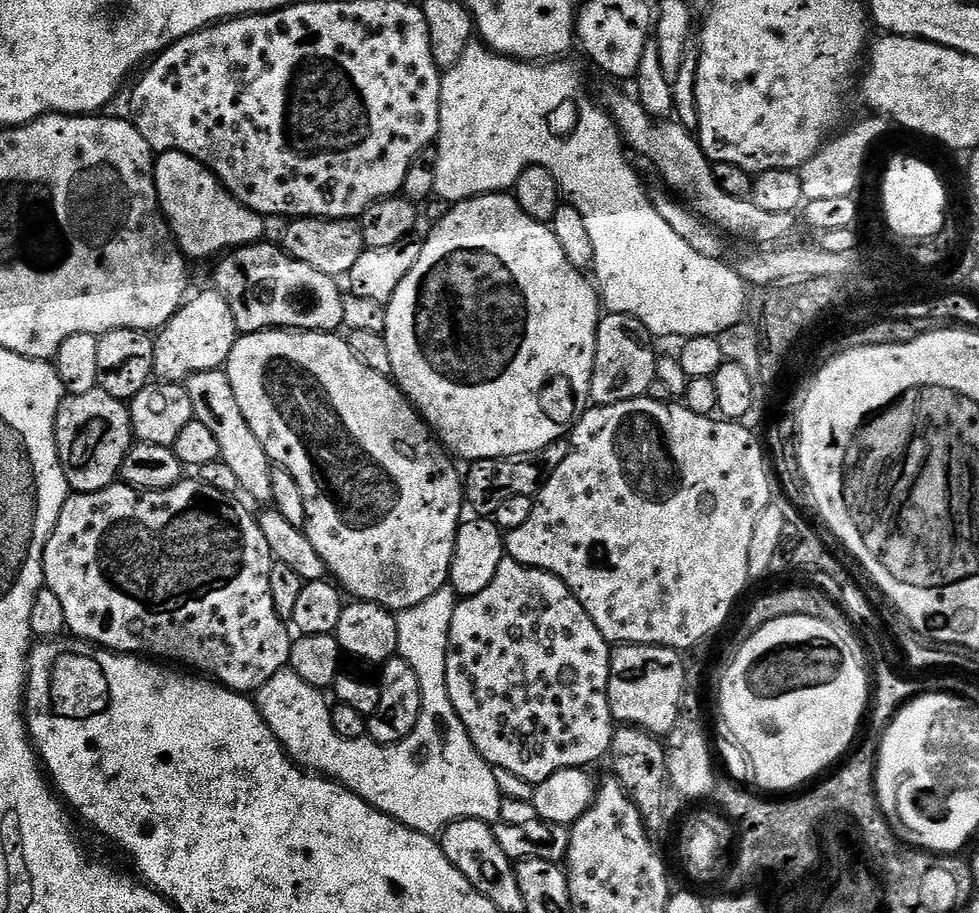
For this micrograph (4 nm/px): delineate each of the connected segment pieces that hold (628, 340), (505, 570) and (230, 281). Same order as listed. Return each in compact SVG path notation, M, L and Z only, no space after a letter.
M608 312L601 315L600 325L596 327L596 349L594 350L594 370L590 382L590 400L593 405L617 404L627 400L639 400L647 397L648 388L656 380L656 362L658 352L652 349L653 337L638 322L638 318L621 312Z
M505 558L494 573L494 578L486 590L477 596L463 597L454 610L454 618L450 622L448 635L448 661L446 662L446 686L450 690L450 702L454 702L454 710L458 710L458 718L462 718L462 726L470 734L474 746L480 751L480 757L493 768L508 770L518 778L537 785L550 774L567 768L587 769L588 764L609 755L612 750L612 733L614 721L608 697L608 679L610 678L610 645L602 638L598 626L586 614L582 602L574 598L574 594L554 574L543 572L530 566L522 566L522 562Z
M257 242L255 244L246 244L242 248L233 248L219 261L220 265L216 268L216 284L214 284L215 291L220 292L222 298L226 300L230 306L230 314L236 323L237 333L243 334L245 332L266 332L269 330L295 330L298 332L336 332L342 325L342 302L344 296L342 295L342 288L340 288L333 277L322 274L322 270L314 270L314 266L306 266L306 262L298 262L290 255L289 252L284 251L279 243L268 244L269 242Z

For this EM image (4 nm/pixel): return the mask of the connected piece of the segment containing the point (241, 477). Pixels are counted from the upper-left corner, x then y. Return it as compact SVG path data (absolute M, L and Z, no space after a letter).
M227 371L199 372L186 382L190 402L194 406L194 417L203 422L218 441L220 459L230 466L230 470L240 483L240 492L250 499L267 505L272 499L270 474L274 467L266 450L262 450L262 442L254 438L254 430L246 426L246 418L242 418L242 409L238 407L238 398L234 398L234 386L230 386Z

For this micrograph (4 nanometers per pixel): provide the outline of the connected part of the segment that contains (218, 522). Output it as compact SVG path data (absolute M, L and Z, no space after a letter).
M181 478L174 486L157 492L131 488L129 484L117 482L97 492L78 492L69 495L68 501L62 506L62 514L58 514L58 522L46 542L44 582L57 596L58 602L62 602L62 611L66 613L68 623L67 631L75 639L107 648L109 652L147 654L157 661L171 662L181 669L203 674L215 680L217 684L223 684L231 692L255 694L263 684L270 682L270 678L274 678L274 674L288 667L294 639L289 625L282 618L278 618L278 610L274 610L274 598L270 598L270 570L274 563L272 551L270 546L266 546L259 519L255 515L251 516L239 504L239 499L222 494L222 490L214 490L214 486L206 486L198 478L188 479Z

